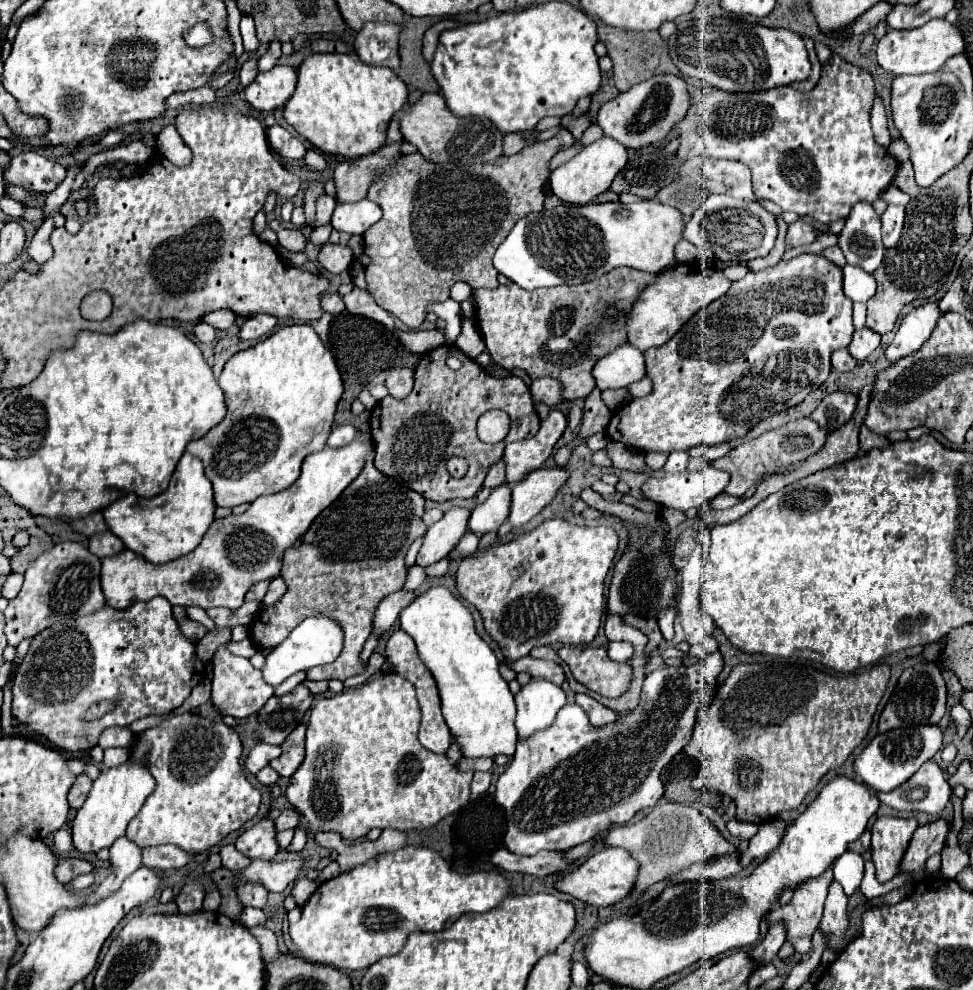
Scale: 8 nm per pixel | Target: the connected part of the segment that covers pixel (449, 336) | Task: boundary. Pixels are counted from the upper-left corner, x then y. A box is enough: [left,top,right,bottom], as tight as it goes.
[428,299,460,343]

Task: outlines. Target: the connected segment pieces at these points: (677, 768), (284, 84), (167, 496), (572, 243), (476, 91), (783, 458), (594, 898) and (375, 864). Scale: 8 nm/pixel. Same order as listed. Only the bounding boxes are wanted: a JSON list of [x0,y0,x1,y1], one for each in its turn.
[[662,751,698,803],[246,65,296,111],[102,453,216,563],[494,199,682,291],[430,1,600,133],[712,417,828,495],[558,847,640,907],[290,845,510,969]]

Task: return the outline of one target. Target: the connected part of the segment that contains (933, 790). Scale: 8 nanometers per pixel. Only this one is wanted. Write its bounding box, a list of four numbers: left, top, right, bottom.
[878,759,952,815]

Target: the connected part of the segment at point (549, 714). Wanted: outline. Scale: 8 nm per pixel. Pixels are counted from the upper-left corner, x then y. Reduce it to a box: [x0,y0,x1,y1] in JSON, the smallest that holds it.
[516,681,566,739]

